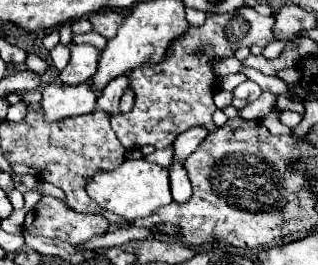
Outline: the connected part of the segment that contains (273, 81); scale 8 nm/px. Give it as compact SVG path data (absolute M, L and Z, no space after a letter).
M245 67L242 73L248 79L255 81L263 91L269 91L276 96L287 92L287 85L278 77L265 76L260 71L250 67Z

